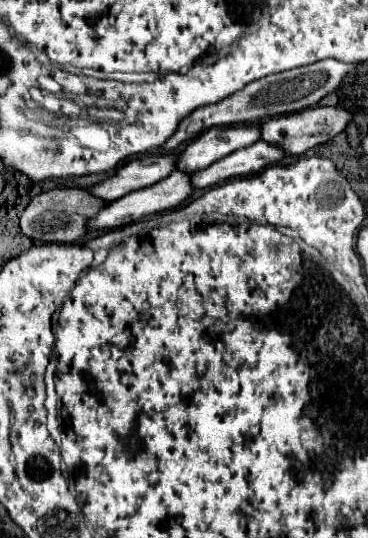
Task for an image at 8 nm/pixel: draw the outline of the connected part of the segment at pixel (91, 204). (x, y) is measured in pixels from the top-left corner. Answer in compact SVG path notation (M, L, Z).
M54 188L44 194L38 194L30 200L28 208L20 216L20 228L26 236L40 240L40 242L58 242L58 244L72 244L88 234L86 220L96 216L108 202L100 202L100 198L92 196L84 188Z

